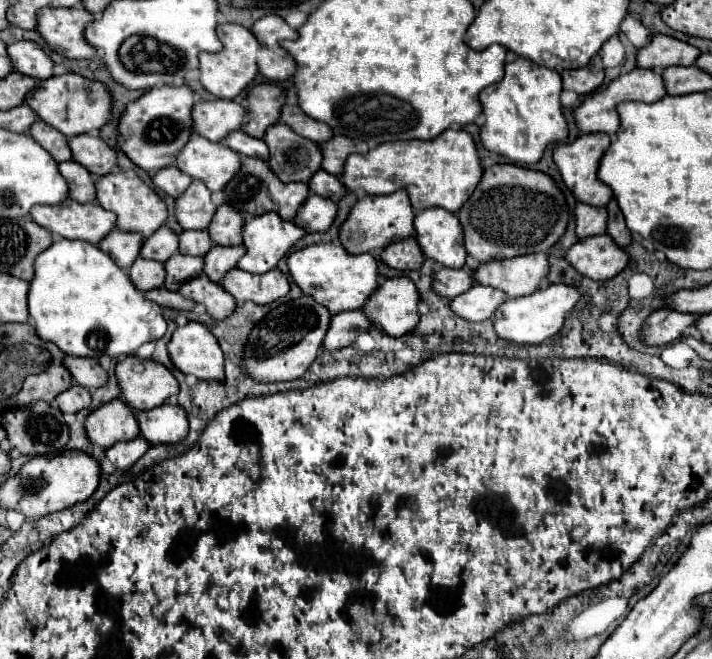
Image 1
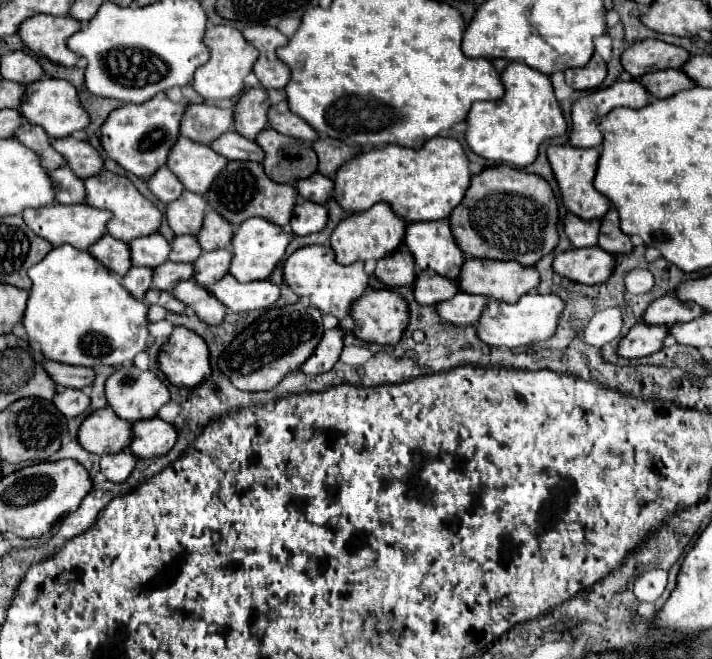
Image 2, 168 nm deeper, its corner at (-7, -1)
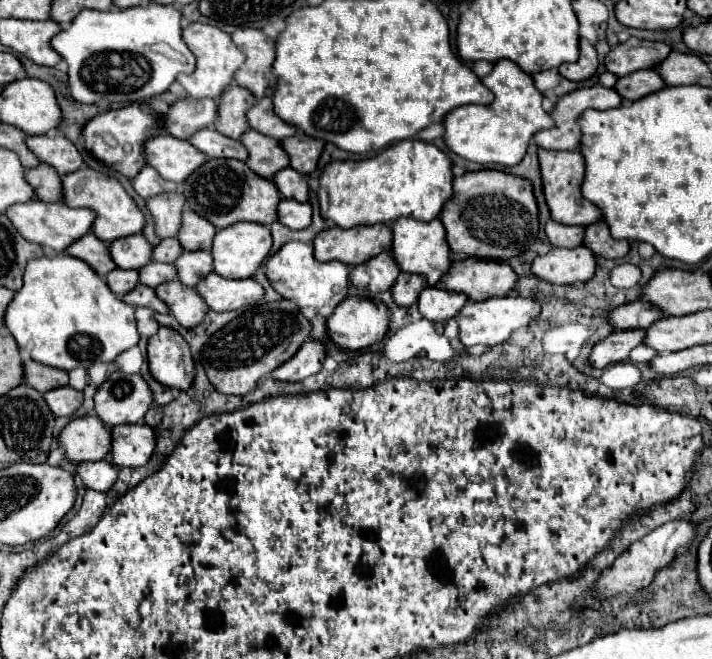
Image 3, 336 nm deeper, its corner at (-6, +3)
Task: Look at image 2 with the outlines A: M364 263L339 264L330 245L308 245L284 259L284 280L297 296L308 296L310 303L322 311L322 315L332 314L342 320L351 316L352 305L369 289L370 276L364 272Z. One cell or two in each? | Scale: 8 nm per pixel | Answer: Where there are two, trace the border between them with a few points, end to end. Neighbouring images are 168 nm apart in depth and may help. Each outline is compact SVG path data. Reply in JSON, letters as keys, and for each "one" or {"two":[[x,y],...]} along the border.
{"A":"one"}

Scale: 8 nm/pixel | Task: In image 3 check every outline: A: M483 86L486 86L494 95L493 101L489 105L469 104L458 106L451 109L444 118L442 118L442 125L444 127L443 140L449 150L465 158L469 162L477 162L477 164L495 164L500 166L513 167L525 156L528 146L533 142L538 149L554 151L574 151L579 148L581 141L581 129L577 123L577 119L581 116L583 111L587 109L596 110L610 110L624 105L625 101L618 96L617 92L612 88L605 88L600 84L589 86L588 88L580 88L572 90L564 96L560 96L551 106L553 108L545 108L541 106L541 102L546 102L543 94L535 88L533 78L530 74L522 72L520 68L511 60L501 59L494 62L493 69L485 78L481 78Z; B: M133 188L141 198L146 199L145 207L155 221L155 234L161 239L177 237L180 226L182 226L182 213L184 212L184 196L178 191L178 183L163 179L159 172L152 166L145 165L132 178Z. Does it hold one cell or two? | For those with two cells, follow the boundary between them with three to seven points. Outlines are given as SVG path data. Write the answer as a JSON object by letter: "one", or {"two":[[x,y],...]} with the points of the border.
{"A":{"two":[[548,110],[547,113],[553,124],[549,128],[537,131],[531,137],[532,141]]},"B":{"two":[[177,191],[159,193],[146,199]]}}

